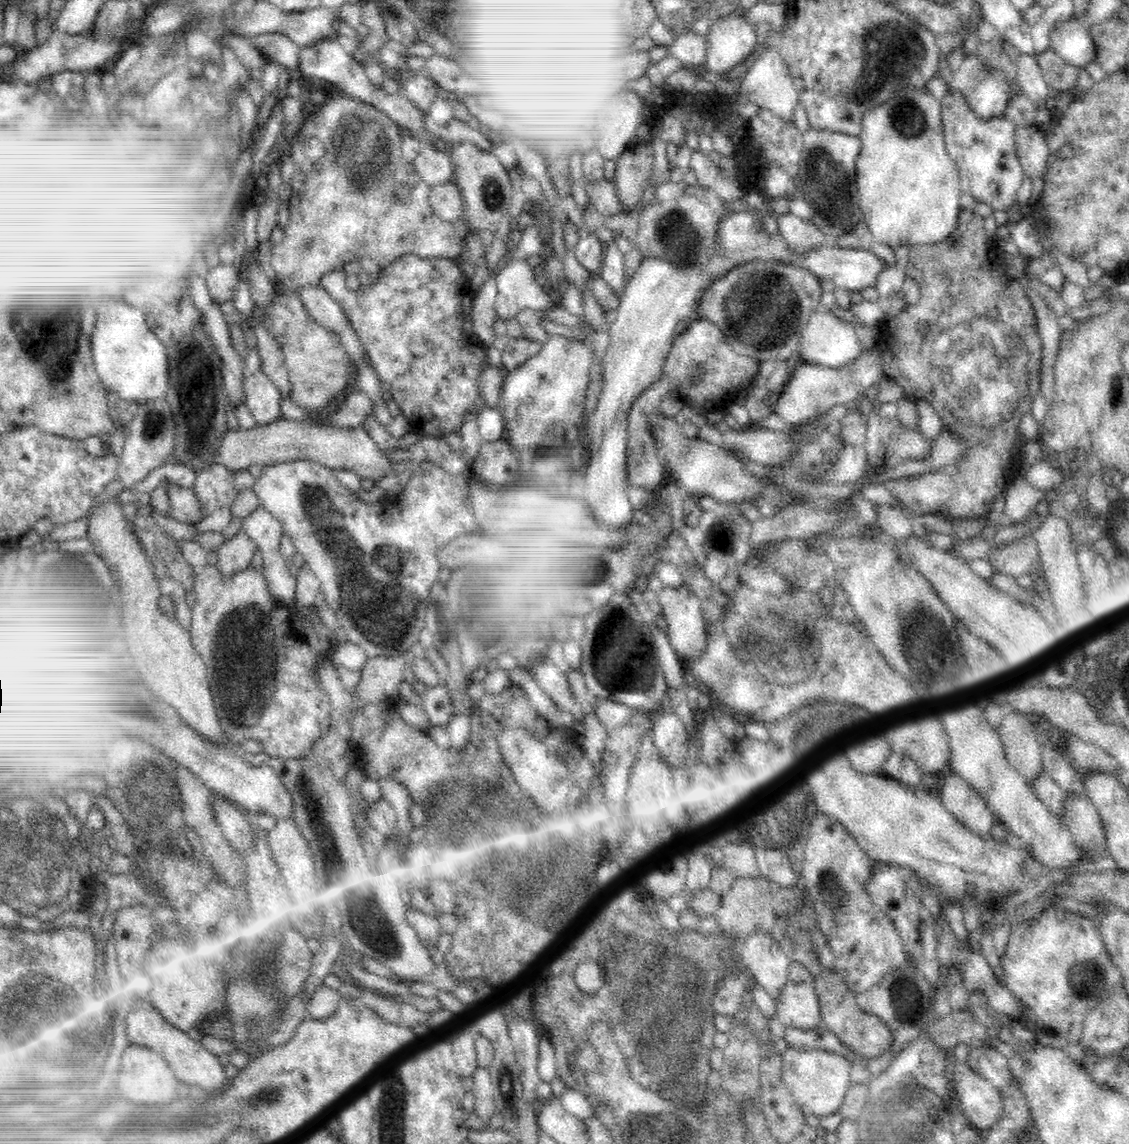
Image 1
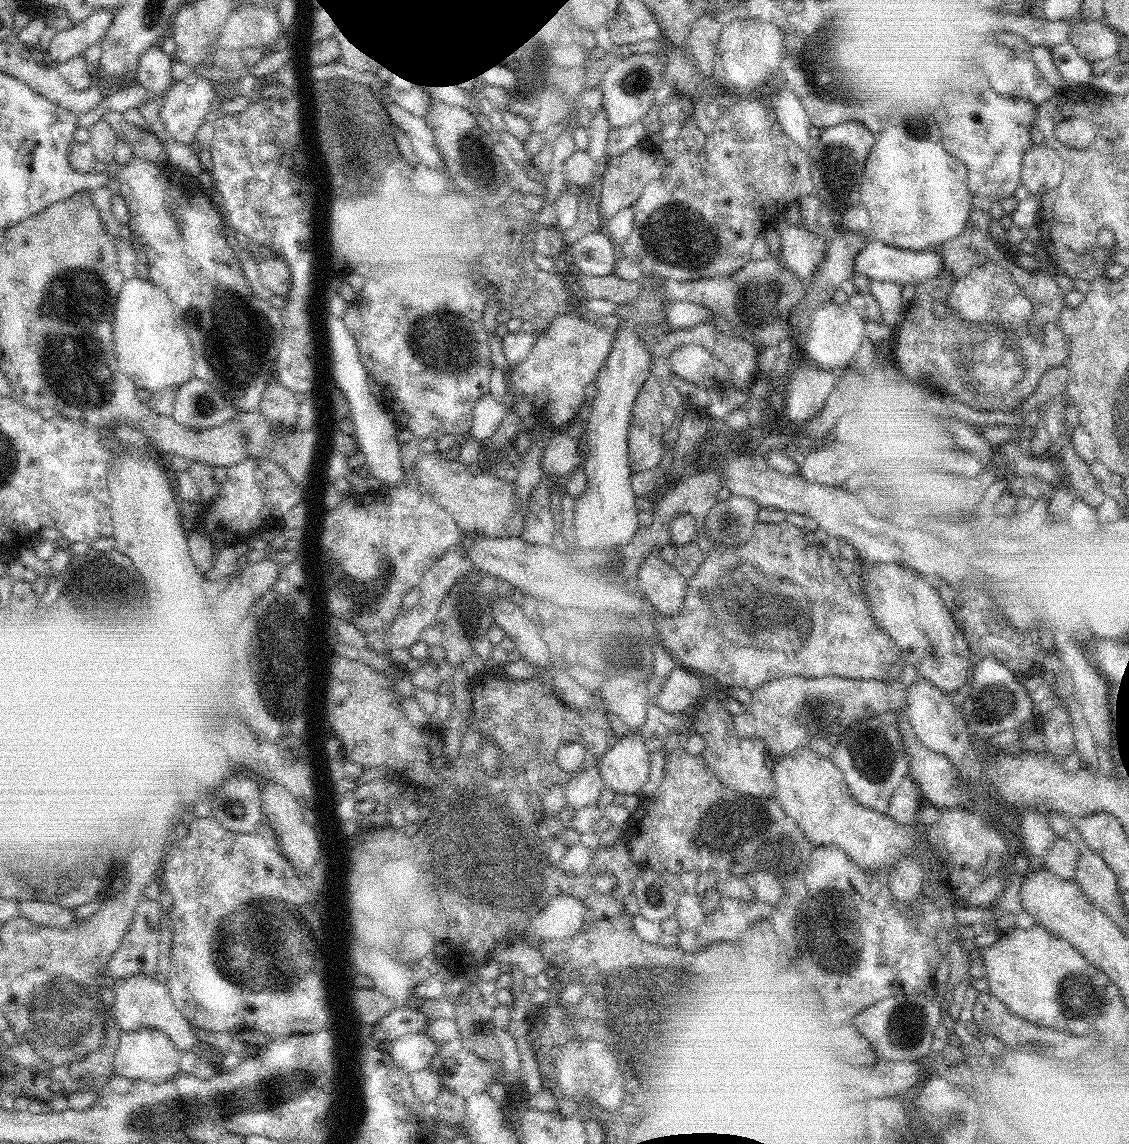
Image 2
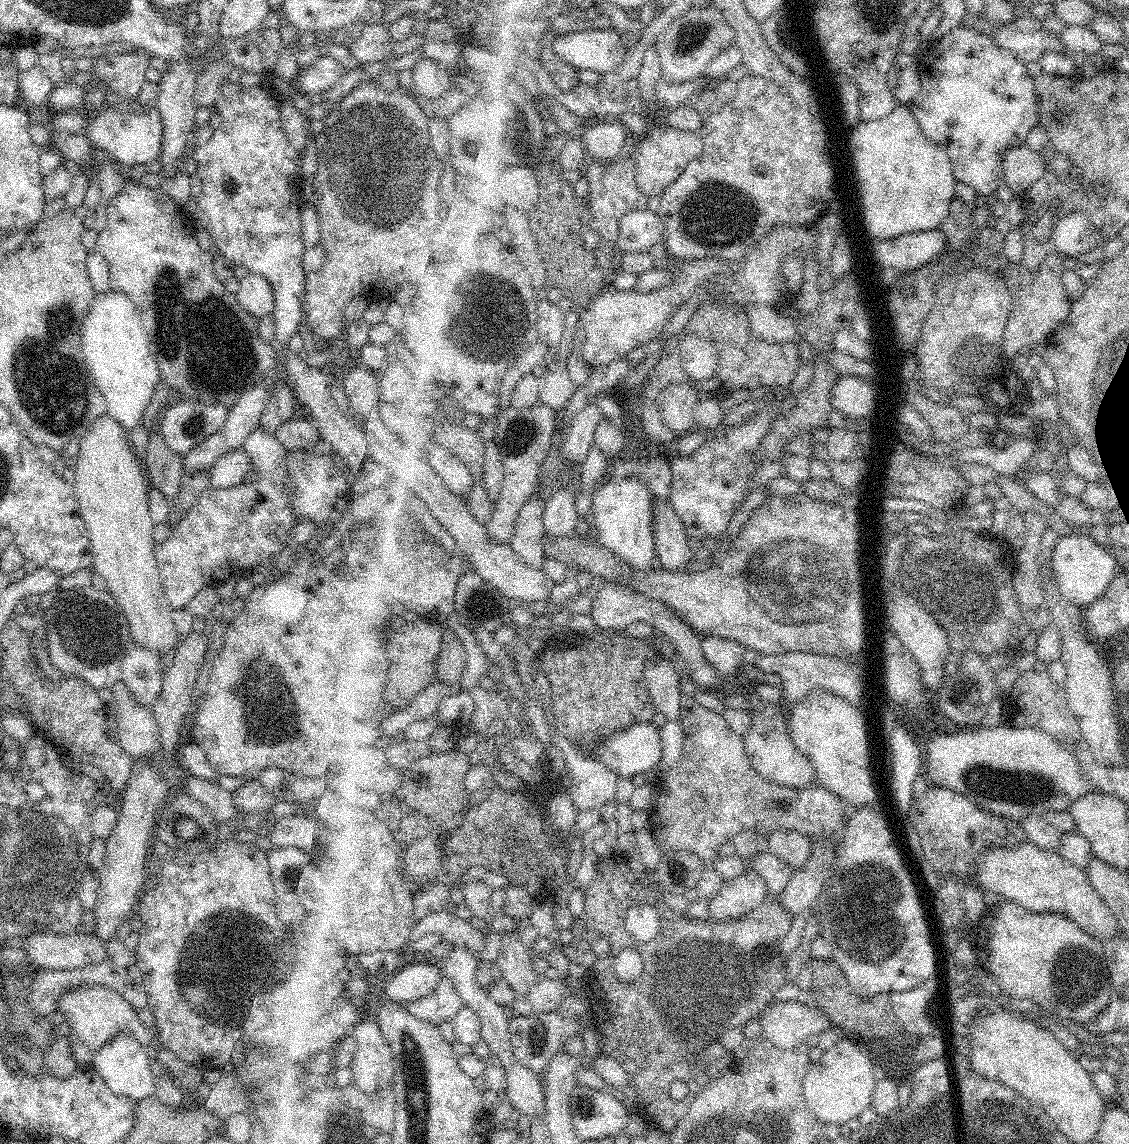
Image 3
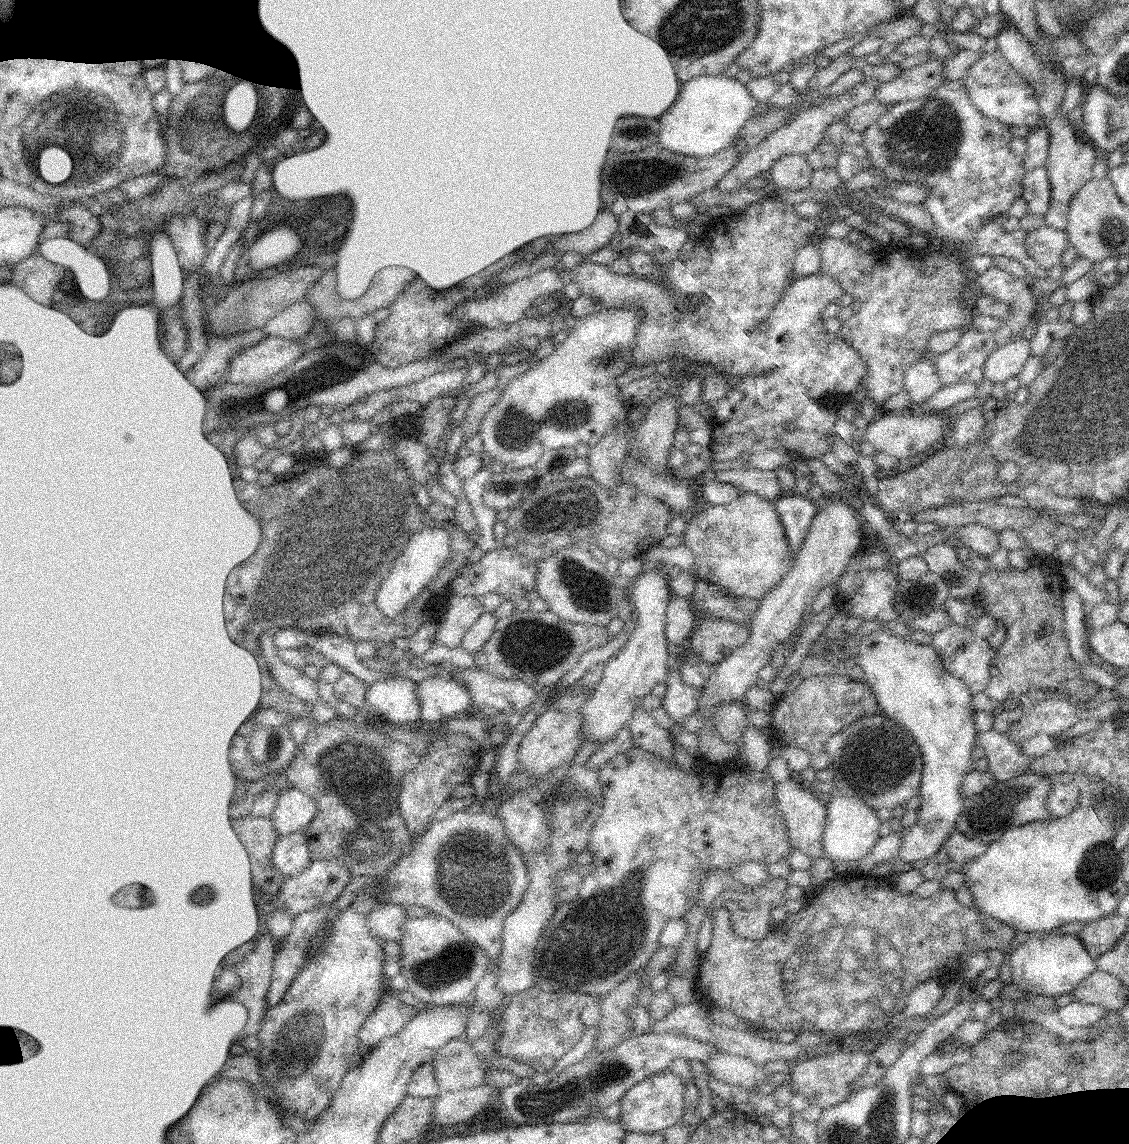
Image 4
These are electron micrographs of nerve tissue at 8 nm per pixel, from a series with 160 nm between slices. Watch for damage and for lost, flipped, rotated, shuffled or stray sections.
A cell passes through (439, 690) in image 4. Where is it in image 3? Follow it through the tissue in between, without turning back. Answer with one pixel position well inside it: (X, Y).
(725, 655)

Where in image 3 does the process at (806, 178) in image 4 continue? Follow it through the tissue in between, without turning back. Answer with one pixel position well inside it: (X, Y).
(256, 295)

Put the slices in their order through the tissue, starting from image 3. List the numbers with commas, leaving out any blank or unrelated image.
3, 2, 1, 4

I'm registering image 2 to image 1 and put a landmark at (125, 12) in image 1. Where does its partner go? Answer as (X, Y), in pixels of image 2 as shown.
(154, 6)

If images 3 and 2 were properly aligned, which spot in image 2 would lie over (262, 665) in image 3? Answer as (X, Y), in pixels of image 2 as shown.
(290, 640)

